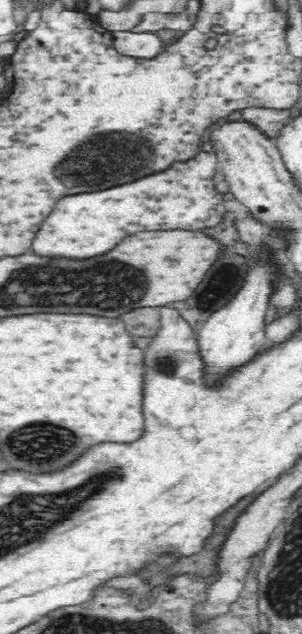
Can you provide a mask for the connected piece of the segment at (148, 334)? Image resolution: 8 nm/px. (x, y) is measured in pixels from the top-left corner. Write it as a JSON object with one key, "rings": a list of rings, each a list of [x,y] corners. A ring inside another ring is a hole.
{"rings":[[[156,306],[136,308],[120,318],[140,347],[148,347],[160,329],[160,312]]]}

